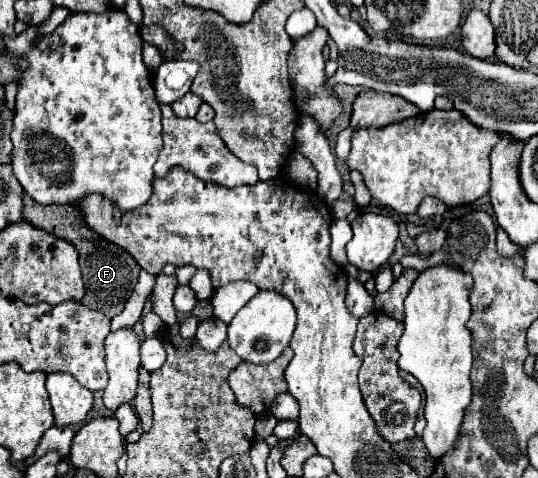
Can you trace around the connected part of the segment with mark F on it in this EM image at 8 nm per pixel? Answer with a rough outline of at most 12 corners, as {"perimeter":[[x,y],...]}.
{"perimeter":[[70,205],[22,211],[38,229],[78,249],[82,303],[120,313],[140,265],[88,229]]}

